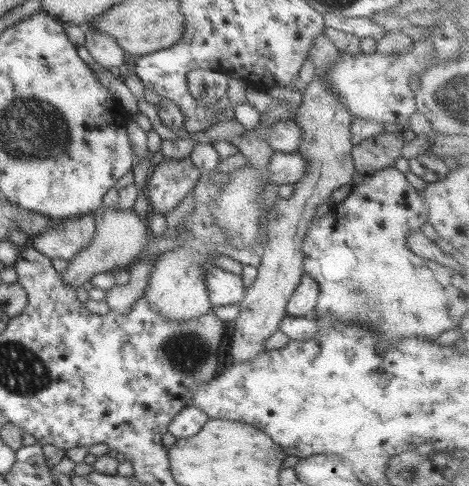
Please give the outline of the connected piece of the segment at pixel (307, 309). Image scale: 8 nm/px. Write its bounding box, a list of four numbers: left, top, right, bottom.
[286,273,319,319]

